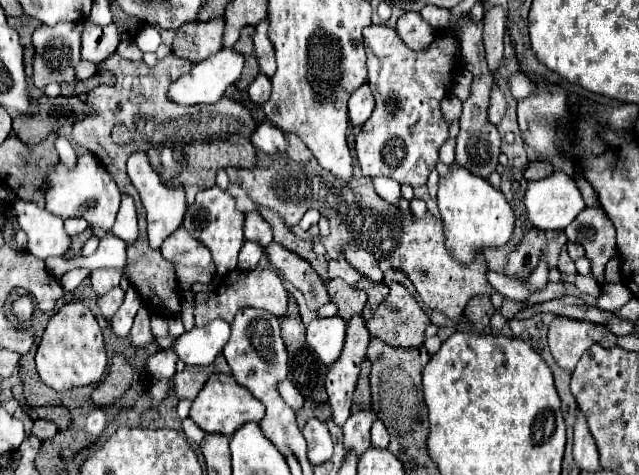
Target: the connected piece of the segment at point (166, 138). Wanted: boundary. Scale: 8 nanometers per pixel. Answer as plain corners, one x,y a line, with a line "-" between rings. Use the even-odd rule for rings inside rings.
119,54
109,56
99,64
99,68
111,70
117,76
115,86
93,88
85,100
91,108
89,116
85,116
83,120
77,120
77,126
73,126
75,148
89,150
105,162
107,170
113,174
113,180
117,182
121,193
133,196
137,213
142,211
144,218
145,211
140,196
125,168
127,158
137,150
147,150
145,152
156,171
158,171
158,165
161,165
160,153
157,153
157,150
173,148
183,154
185,168
181,176
171,185
183,186
189,204
195,200
195,194
199,190
211,188
215,184
215,174
219,168
255,166
255,146
249,142
249,134
257,128
257,122
241,102
235,102
229,98
221,98
213,106
177,106
167,102
167,86
173,80
177,80
181,74
189,72
191,66
193,64
189,60
181,60
175,54
165,56
153,68
149,68
143,60
129,62
129,60
123,60
-
113,124
125,124
133,132
133,142
125,146
115,144
111,140

